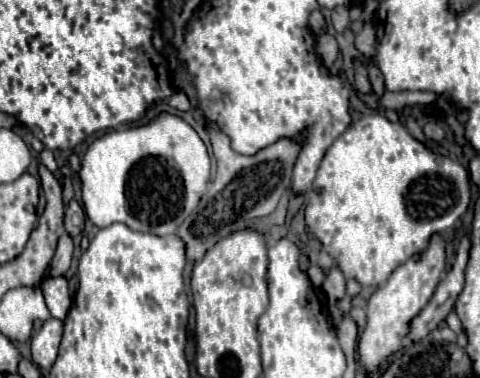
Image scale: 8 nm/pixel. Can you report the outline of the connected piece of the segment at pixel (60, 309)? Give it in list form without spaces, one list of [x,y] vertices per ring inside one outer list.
[[[46,277],[40,289],[44,293],[44,301],[50,309],[50,315],[56,319],[66,319],[68,309],[72,305],[66,277]]]

